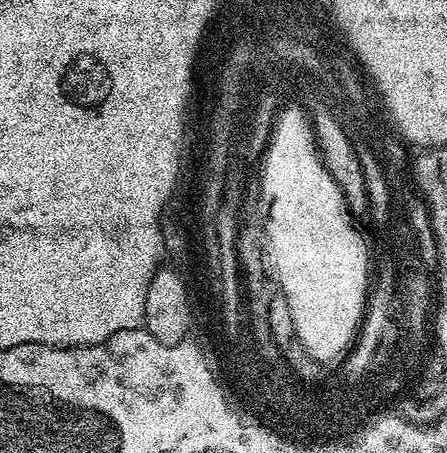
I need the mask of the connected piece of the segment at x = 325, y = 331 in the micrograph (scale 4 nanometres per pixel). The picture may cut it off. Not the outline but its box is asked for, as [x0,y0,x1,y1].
[266,105,363,361]

